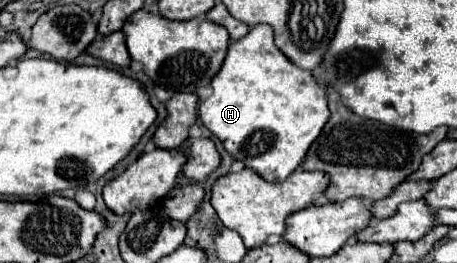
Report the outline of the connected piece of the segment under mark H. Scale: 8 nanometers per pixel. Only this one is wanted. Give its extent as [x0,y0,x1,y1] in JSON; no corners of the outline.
[199,25,329,181]

